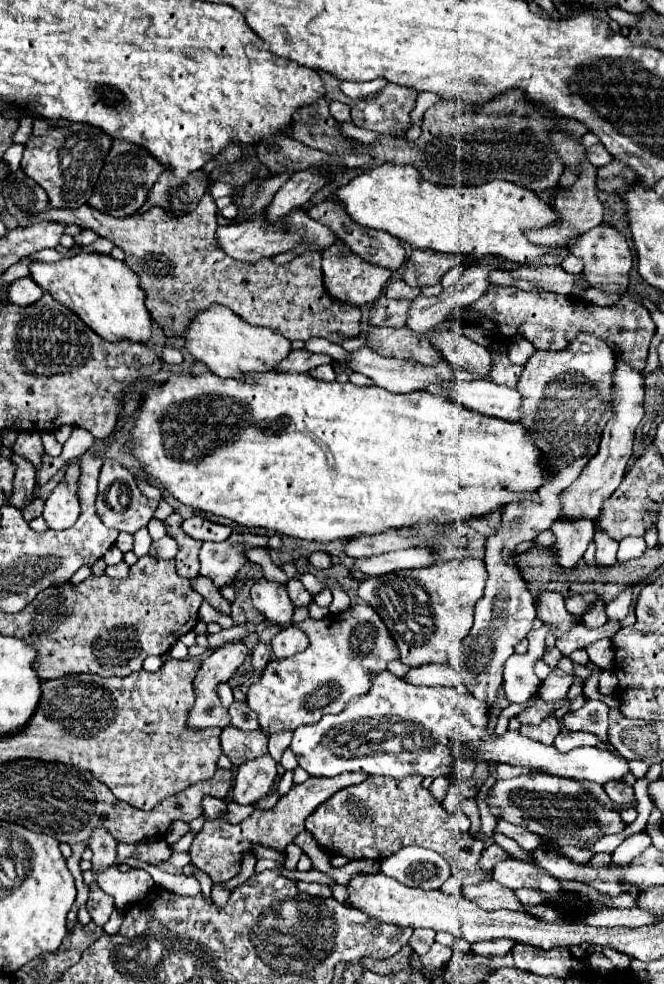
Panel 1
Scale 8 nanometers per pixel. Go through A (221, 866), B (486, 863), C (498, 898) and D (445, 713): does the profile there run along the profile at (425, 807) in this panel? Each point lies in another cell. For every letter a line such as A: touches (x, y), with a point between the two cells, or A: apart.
A: touches (331, 795)
B: touches (478, 862)
C: touches (474, 884)
D: touches (395, 778)

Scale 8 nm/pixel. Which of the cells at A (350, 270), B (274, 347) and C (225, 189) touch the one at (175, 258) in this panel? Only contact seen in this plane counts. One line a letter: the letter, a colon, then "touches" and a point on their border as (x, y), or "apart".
A: touches (329, 290)
B: touches (240, 317)
C: touches (210, 194)

